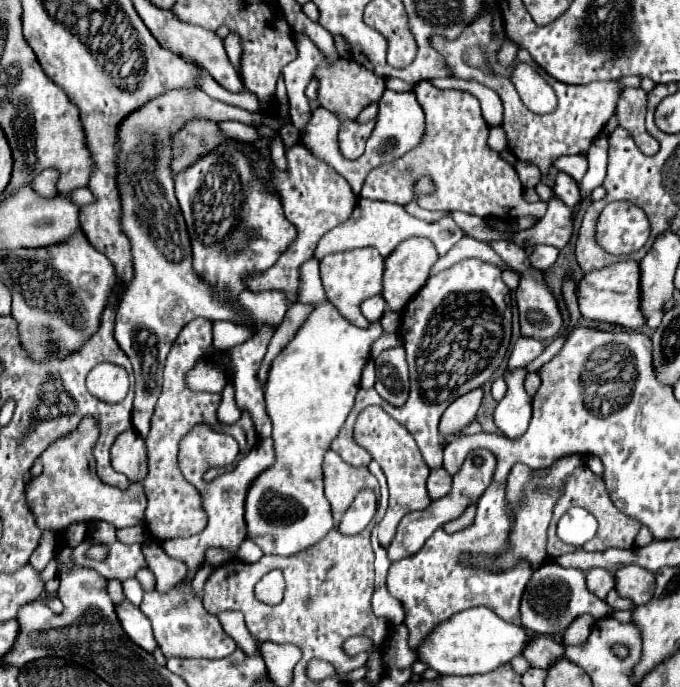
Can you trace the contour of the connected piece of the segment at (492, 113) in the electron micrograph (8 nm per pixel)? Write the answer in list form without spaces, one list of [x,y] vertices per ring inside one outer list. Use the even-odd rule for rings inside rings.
[[[449,78],[449,80],[429,80],[431,84],[439,86],[439,88],[457,88],[457,90],[465,90],[469,94],[473,94],[479,102],[481,102],[481,112],[483,112],[483,118],[487,120],[489,126],[499,126],[501,120],[503,120],[503,104],[499,100],[499,96],[489,90],[487,86],[481,86],[479,82],[471,80],[455,80],[455,78]]]

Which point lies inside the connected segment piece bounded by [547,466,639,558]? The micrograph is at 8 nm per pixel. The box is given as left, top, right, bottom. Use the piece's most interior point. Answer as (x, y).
(583, 488)

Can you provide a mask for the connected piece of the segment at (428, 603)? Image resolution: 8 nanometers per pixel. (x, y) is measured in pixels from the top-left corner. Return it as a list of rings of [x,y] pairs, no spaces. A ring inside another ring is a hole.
[[[493,482],[477,504],[477,514],[473,524],[467,530],[459,530],[455,534],[447,534],[443,528],[431,534],[425,546],[399,562],[393,562],[387,574],[387,590],[393,598],[397,598],[405,608],[405,626],[409,630],[409,648],[415,650],[419,640],[439,624],[439,620],[447,620],[459,610],[467,610],[471,606],[487,606],[505,622],[515,620],[519,614],[519,600],[527,580],[531,578],[531,568],[525,560],[521,560],[515,568],[503,574],[491,574],[479,568],[459,564],[459,554],[499,554],[507,548],[507,534],[511,528],[511,516],[507,514],[505,500],[505,484]]]

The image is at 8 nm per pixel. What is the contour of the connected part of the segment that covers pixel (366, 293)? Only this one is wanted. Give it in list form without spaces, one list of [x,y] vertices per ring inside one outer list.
[[[355,248],[337,254],[329,254],[321,260],[321,280],[329,302],[355,326],[367,328],[367,318],[361,314],[359,304],[375,294],[381,294],[381,276],[383,276],[383,256],[375,248]]]

